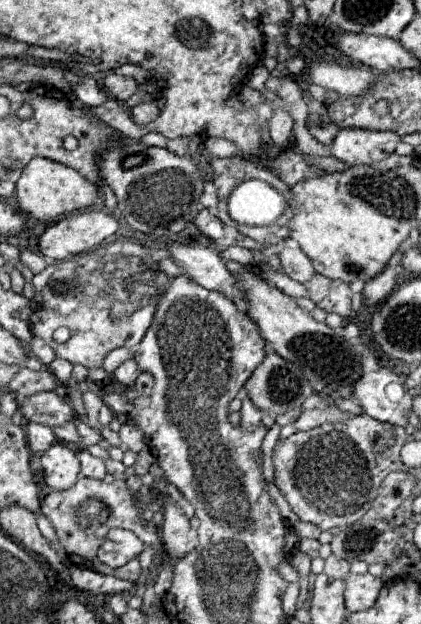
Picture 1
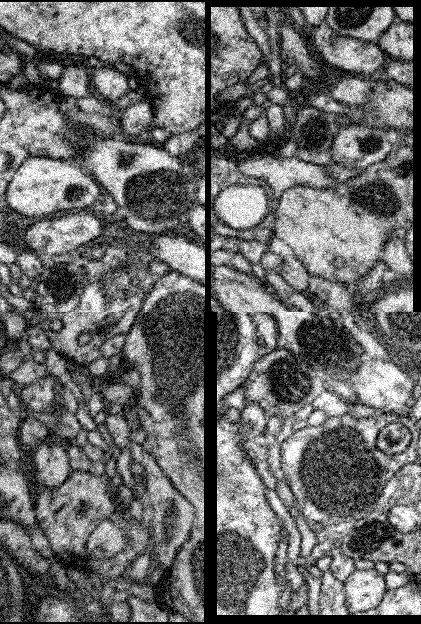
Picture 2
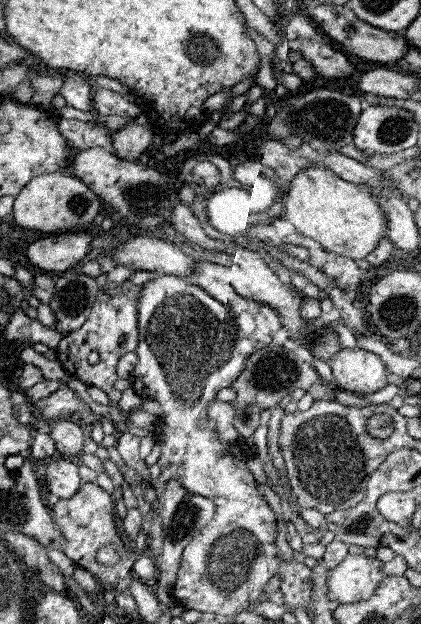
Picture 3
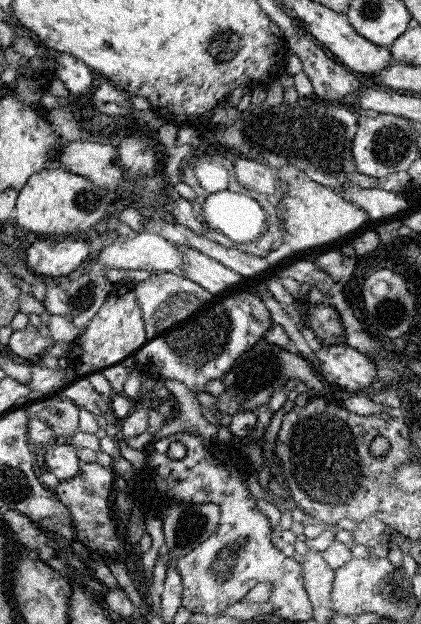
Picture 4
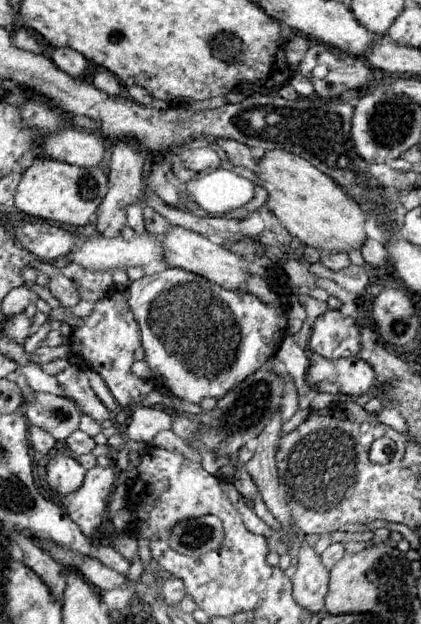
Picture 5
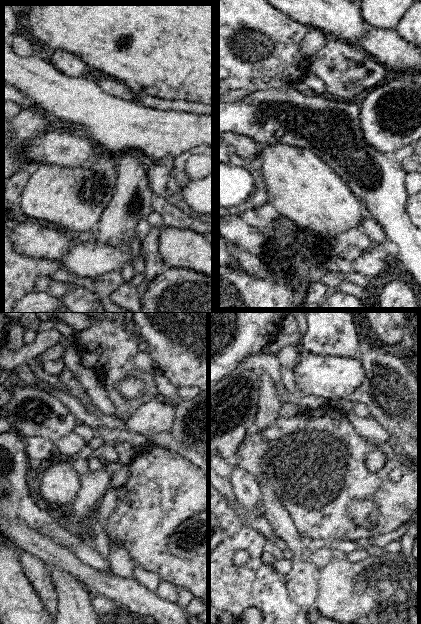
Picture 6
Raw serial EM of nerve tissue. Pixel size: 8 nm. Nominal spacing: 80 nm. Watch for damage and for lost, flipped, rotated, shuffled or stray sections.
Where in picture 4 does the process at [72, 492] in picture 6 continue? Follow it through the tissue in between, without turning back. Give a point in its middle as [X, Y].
[63, 463]

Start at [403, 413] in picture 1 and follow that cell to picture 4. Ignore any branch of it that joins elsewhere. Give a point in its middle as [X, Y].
[346, 368]

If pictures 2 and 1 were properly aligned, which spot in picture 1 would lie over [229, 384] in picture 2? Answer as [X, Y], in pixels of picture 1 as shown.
[227, 393]

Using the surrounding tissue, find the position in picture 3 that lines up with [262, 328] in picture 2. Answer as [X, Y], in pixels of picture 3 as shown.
[258, 326]

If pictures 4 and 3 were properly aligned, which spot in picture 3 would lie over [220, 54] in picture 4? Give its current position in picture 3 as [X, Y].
[207, 61]

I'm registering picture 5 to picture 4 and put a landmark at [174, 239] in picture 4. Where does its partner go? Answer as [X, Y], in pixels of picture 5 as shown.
[170, 232]

